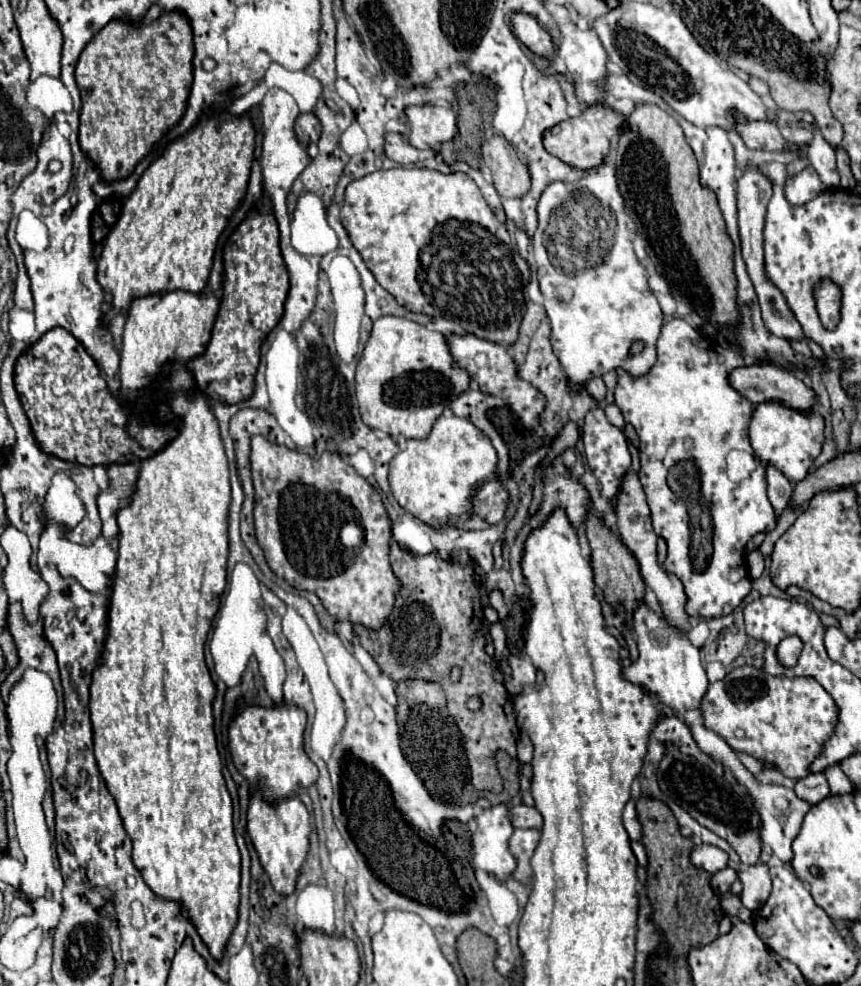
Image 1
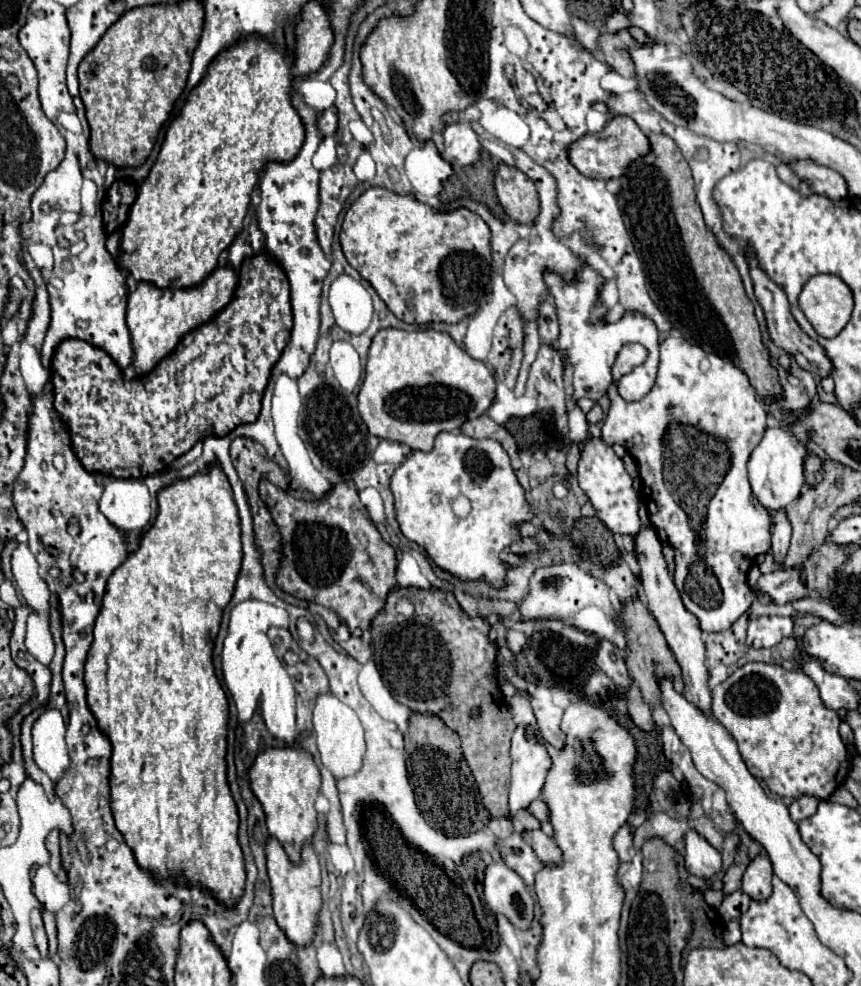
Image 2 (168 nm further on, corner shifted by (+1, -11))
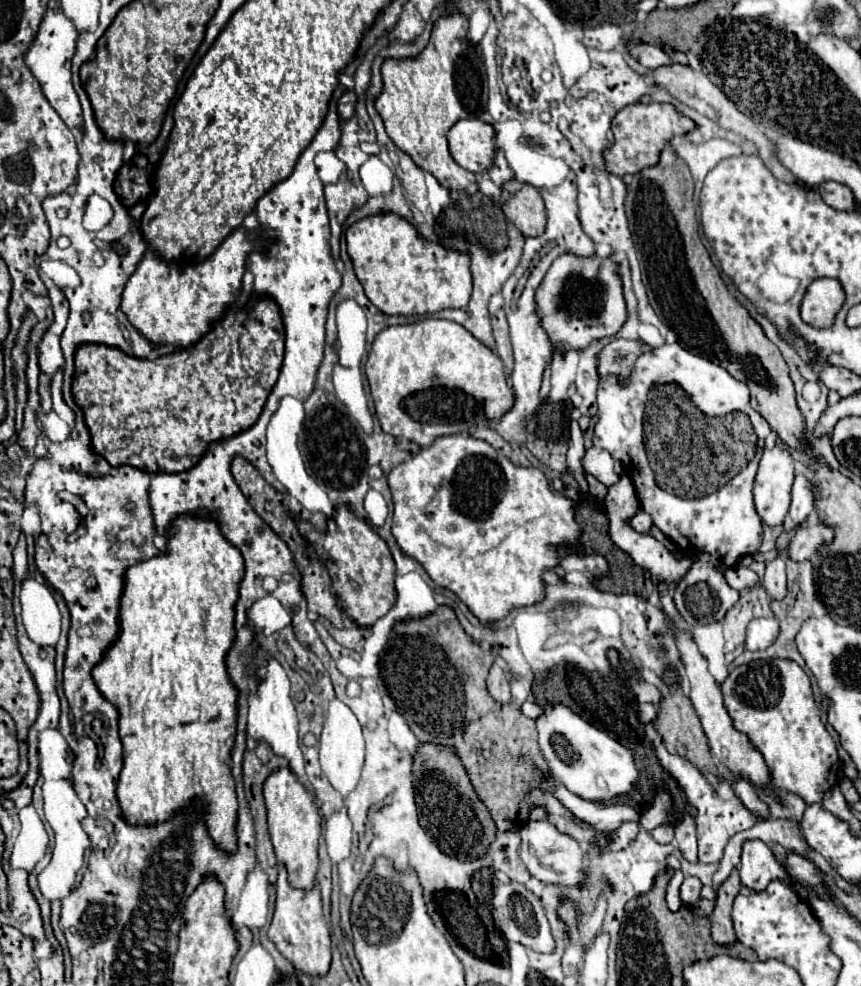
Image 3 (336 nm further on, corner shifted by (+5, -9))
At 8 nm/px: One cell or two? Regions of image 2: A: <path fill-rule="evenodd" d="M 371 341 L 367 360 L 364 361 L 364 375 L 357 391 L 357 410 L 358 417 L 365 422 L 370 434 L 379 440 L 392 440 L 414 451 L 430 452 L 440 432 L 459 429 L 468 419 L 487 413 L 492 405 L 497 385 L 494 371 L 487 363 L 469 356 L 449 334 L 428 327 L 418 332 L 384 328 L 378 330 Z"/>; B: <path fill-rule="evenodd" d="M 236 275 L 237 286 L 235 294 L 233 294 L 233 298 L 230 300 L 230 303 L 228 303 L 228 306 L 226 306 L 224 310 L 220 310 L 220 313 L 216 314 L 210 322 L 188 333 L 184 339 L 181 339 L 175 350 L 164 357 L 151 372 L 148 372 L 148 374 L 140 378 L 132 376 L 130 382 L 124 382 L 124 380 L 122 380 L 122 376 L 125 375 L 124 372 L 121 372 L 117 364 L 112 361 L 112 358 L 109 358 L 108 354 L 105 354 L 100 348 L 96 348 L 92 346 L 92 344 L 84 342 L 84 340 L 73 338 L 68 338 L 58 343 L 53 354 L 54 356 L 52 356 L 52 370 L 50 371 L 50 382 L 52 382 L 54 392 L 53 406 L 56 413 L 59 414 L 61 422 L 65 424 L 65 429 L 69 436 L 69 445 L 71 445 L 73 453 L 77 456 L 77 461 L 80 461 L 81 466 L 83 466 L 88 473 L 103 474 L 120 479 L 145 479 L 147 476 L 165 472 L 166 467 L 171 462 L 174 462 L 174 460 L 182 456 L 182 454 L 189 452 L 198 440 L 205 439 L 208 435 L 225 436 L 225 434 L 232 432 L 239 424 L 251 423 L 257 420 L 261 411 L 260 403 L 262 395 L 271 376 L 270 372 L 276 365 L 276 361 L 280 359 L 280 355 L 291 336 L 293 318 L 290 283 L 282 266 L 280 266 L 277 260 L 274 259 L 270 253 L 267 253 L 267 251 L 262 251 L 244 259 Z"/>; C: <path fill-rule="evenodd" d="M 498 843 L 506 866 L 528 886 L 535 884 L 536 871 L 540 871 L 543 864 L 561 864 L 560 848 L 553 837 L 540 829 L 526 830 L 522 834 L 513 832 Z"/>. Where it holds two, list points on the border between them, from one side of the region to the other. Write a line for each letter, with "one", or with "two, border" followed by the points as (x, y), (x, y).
A: one
B: one
C: two, border (521, 834), (522, 839), (543, 863)

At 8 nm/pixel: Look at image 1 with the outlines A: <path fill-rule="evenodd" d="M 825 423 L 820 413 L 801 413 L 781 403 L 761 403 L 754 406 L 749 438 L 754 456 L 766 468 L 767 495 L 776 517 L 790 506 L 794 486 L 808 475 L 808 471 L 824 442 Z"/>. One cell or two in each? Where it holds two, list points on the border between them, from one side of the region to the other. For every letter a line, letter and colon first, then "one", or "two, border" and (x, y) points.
A: two, border (765, 467), (767, 465), (774, 466), (794, 485)

